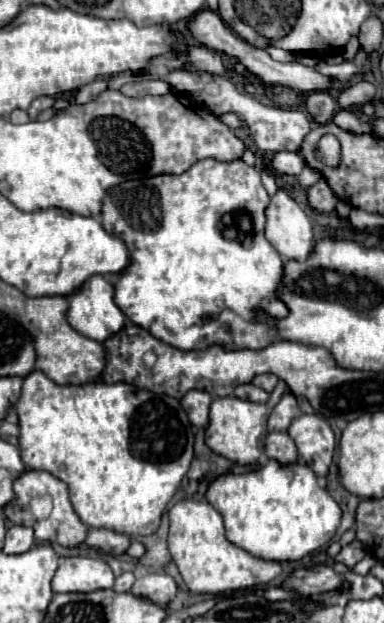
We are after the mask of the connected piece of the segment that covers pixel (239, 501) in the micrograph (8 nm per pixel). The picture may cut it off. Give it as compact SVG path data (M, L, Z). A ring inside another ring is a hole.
M267 461L267 465L257 471L249 471L243 475L221 475L217 477L207 491L207 501L223 515L225 519L225 535L231 543L245 549L247 553L267 559L267 561L301 561L313 551L327 545L341 523L341 509L327 493L327 489L319 487L317 475L309 465L291 463L281 465L279 461Z

